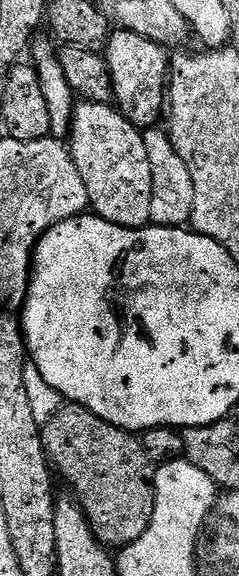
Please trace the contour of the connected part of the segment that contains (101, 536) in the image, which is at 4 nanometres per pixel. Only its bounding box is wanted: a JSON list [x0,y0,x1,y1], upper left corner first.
[43,405,156,549]

